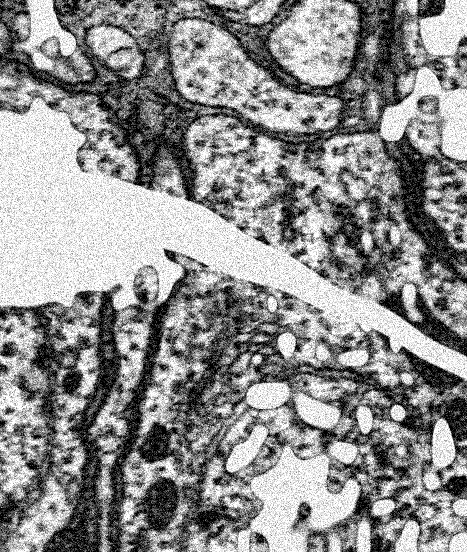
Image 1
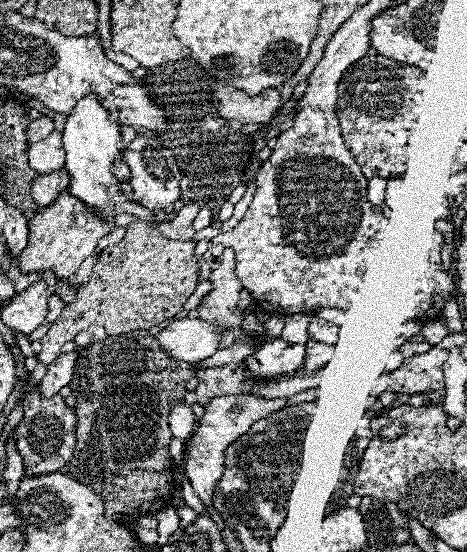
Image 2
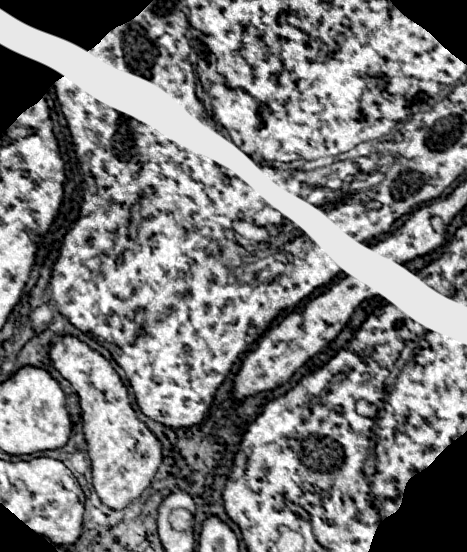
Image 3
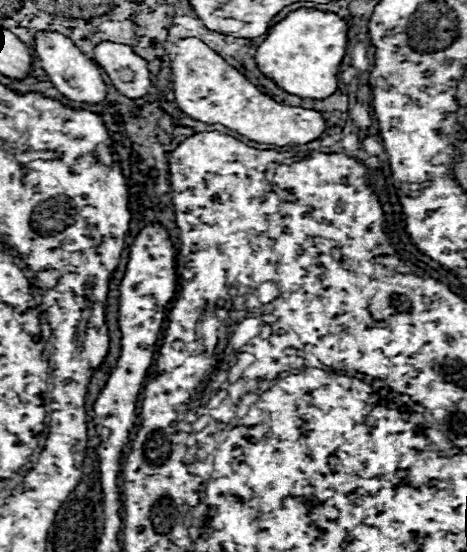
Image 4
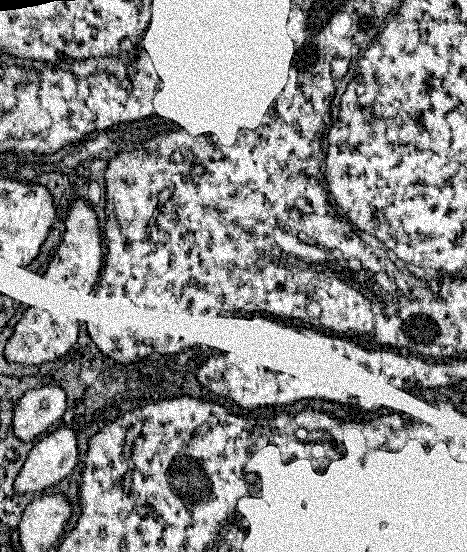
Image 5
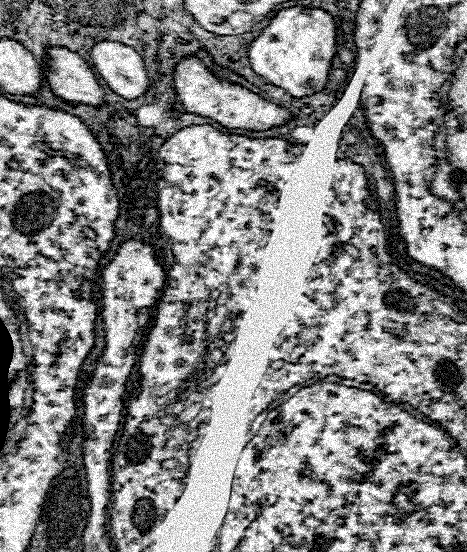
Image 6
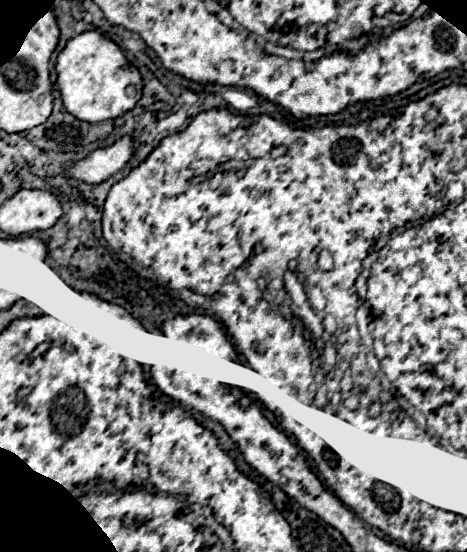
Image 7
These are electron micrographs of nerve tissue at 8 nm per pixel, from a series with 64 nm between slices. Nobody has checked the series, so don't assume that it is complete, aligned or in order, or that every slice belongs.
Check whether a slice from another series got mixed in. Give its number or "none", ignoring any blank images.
2

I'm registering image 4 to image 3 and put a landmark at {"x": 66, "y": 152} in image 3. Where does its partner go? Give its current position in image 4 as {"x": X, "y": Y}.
{"x": 443, "y": 271}

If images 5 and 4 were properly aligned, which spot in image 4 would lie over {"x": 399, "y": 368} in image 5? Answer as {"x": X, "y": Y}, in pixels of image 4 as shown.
{"x": 118, "y": 427}

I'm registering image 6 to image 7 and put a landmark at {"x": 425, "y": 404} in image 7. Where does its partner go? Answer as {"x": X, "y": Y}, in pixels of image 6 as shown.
{"x": 234, "y": 518}

